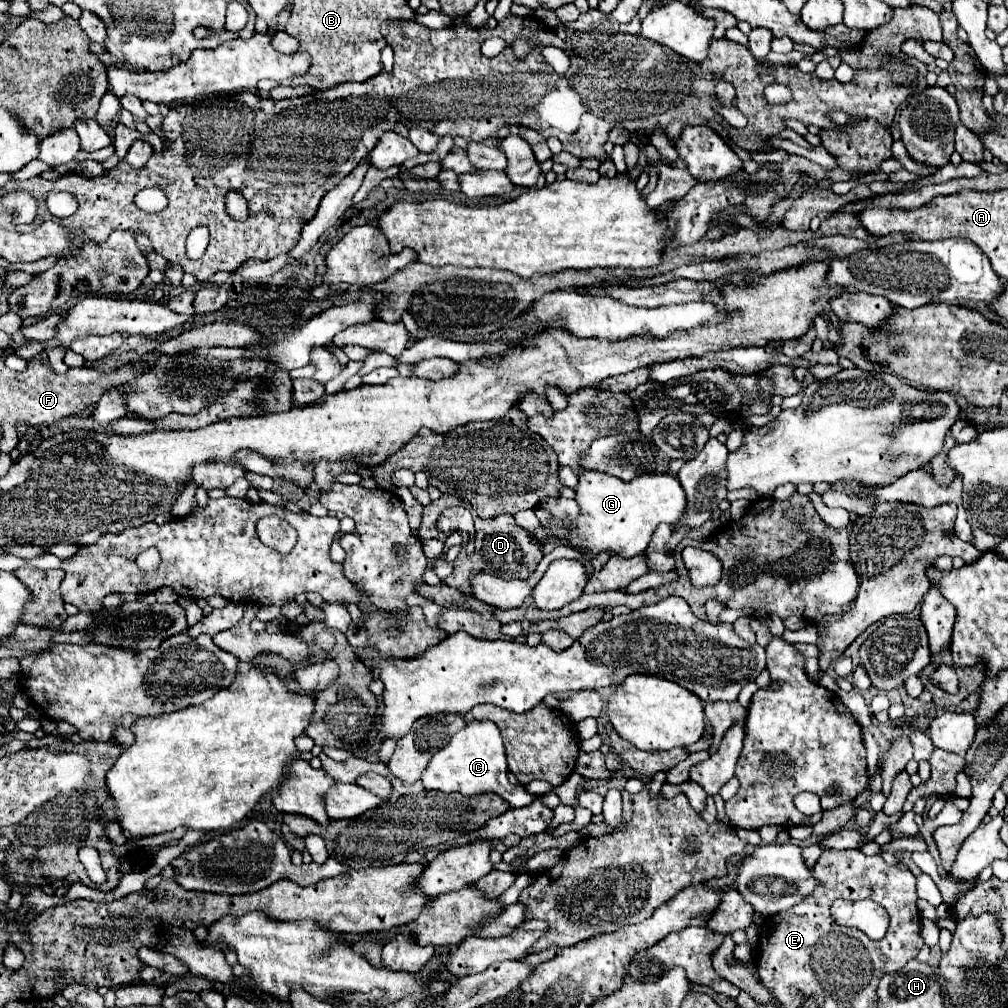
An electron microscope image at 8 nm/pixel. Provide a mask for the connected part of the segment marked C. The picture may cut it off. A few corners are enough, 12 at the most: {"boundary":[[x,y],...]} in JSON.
{"boundary":[[467,722],[421,774],[425,790],[495,792],[511,808],[541,796],[507,780],[501,732]]}

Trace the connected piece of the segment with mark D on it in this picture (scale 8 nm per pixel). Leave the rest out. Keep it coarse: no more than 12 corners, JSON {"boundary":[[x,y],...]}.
{"boundary":[[513,516],[475,520],[443,584],[471,594],[477,572],[527,580],[541,546]]}

